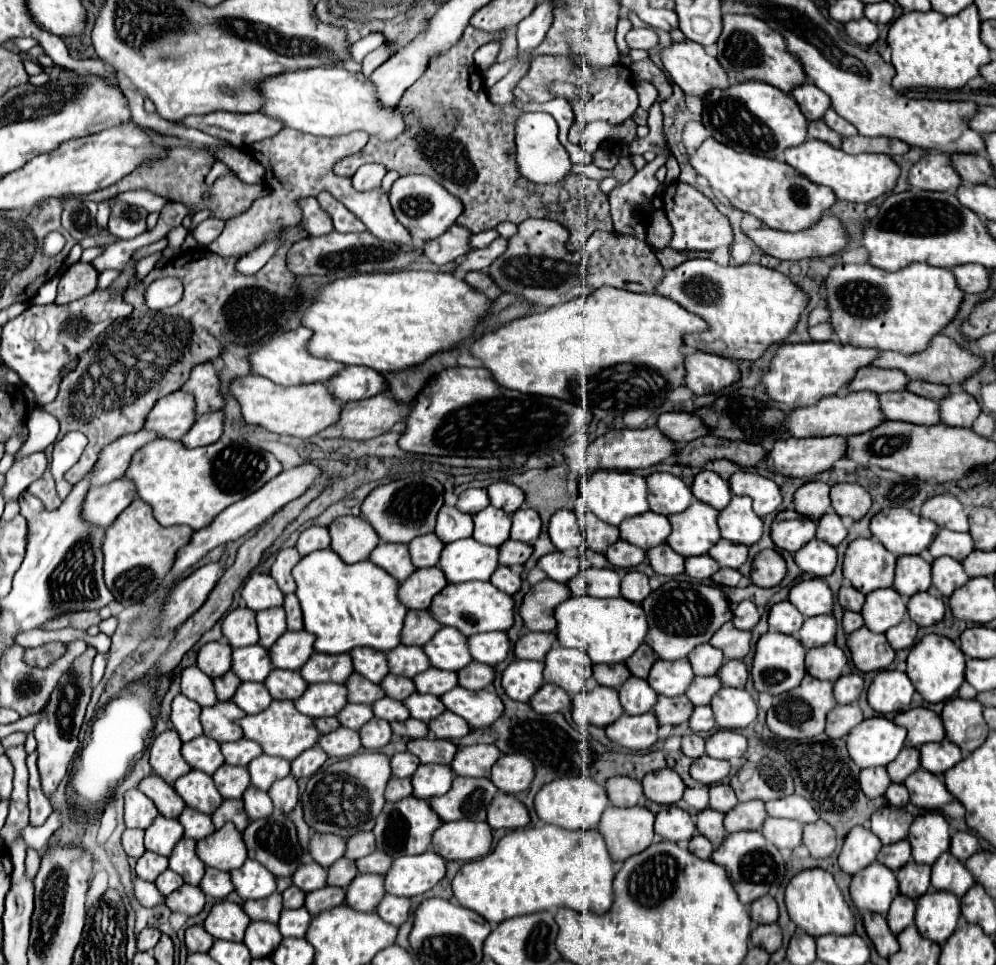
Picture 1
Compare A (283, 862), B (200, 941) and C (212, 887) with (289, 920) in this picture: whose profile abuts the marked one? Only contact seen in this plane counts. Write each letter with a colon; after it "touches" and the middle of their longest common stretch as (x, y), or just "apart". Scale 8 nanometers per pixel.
A: apart
B: apart
C: apart

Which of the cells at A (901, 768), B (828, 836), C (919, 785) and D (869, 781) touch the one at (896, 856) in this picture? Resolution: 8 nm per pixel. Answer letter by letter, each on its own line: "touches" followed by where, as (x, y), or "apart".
A: apart
B: apart
C: apart
D: apart

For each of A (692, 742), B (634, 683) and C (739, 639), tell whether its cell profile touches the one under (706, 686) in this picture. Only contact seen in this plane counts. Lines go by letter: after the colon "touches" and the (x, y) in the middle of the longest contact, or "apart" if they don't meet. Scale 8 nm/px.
A: apart
B: apart
C: apart

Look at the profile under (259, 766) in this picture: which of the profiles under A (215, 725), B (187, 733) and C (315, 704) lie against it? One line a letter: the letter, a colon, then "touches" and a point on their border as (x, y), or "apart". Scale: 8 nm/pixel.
A: apart
B: apart
C: apart

